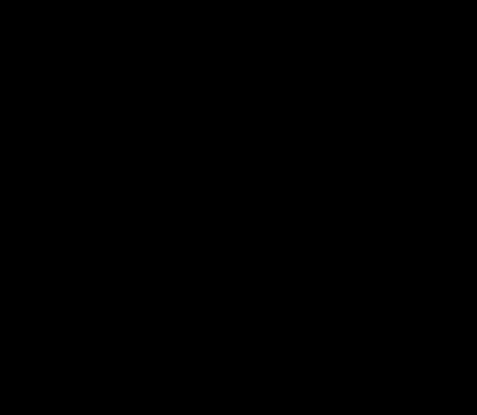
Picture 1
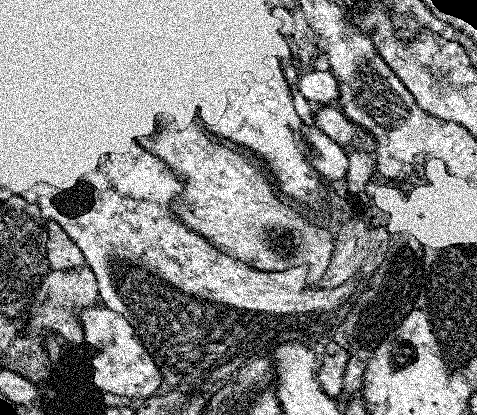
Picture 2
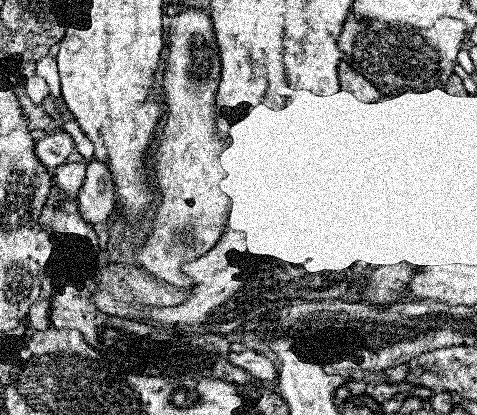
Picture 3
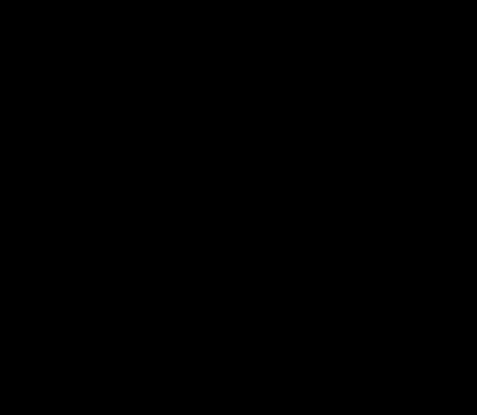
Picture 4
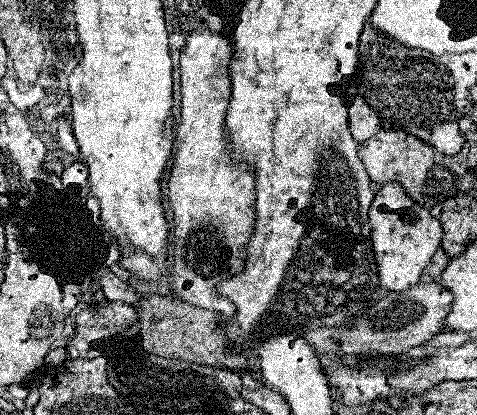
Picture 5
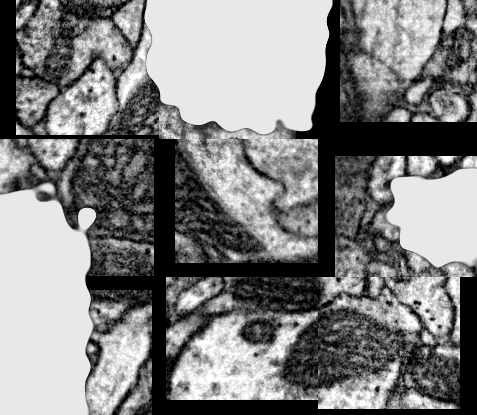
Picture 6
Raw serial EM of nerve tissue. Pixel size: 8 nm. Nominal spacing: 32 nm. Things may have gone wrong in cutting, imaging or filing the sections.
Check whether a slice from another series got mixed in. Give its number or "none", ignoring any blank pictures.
none

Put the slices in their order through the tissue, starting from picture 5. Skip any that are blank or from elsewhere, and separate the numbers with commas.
5, 2, 3, 6

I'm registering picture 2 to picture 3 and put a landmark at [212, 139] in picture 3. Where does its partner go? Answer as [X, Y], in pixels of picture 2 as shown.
[196, 188]

